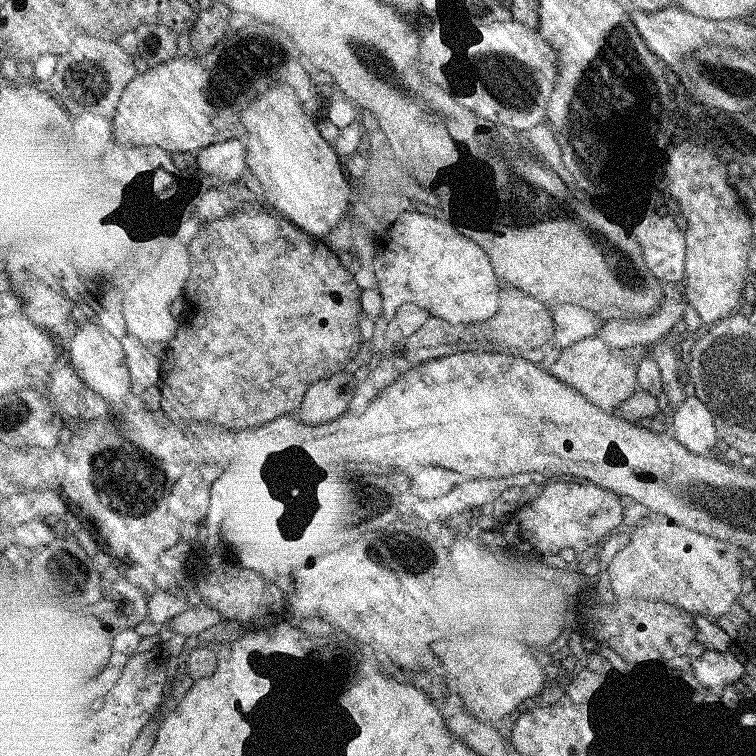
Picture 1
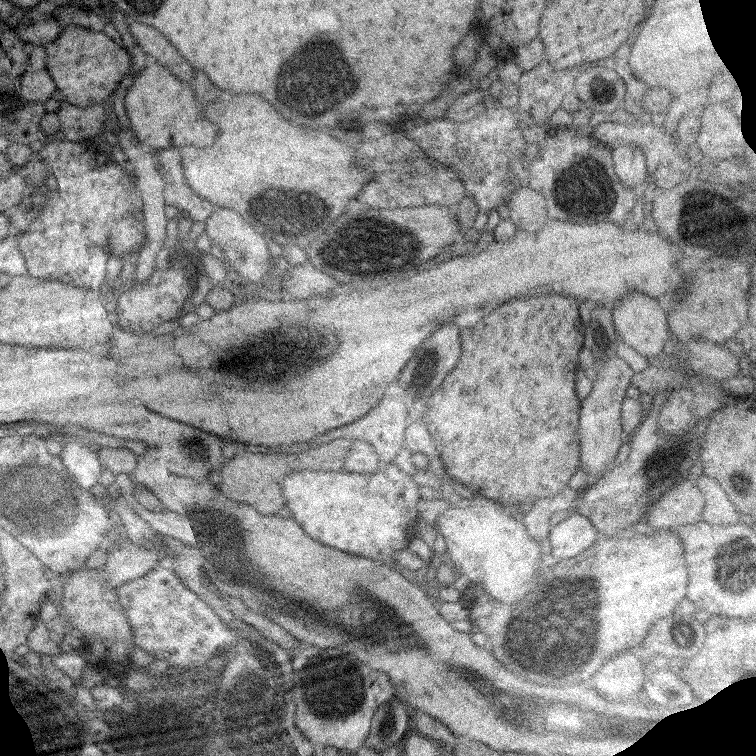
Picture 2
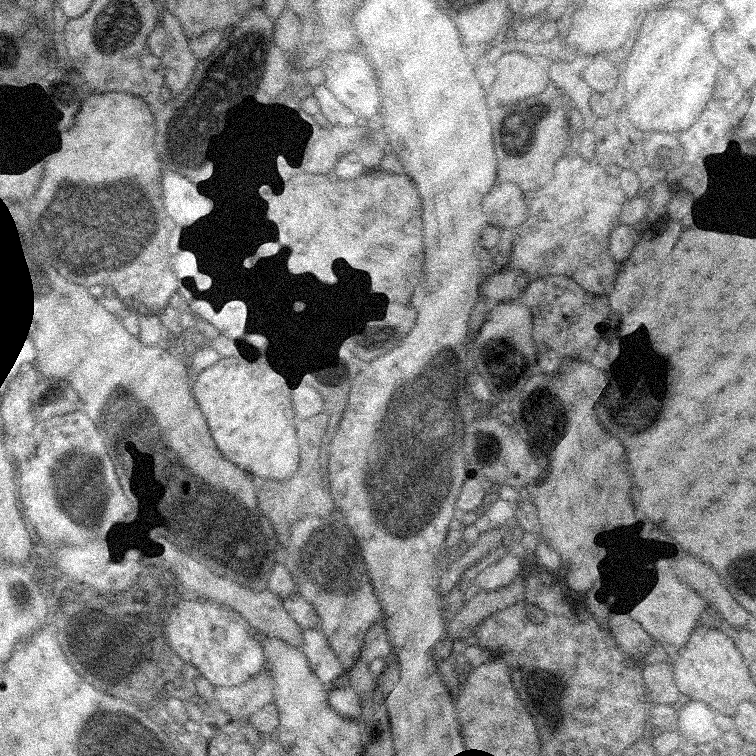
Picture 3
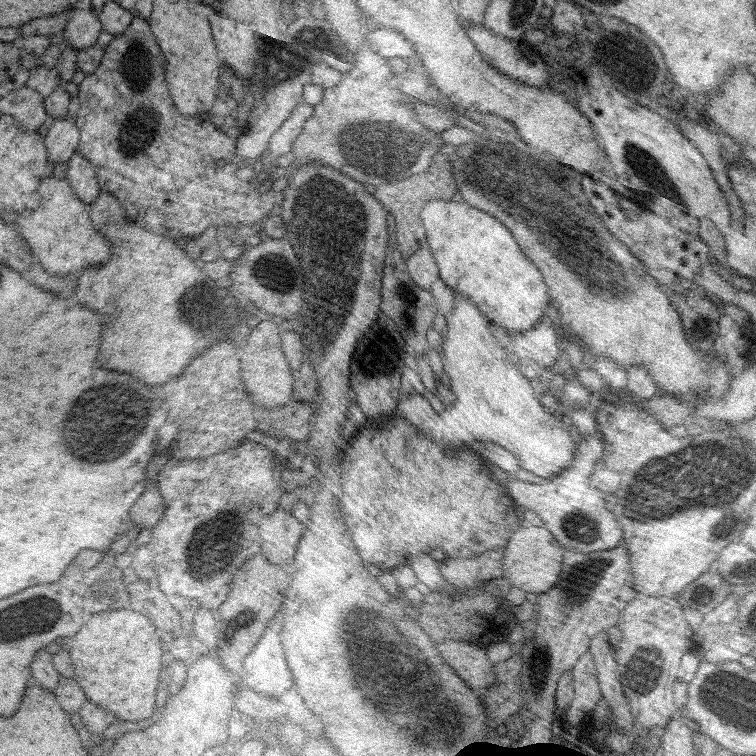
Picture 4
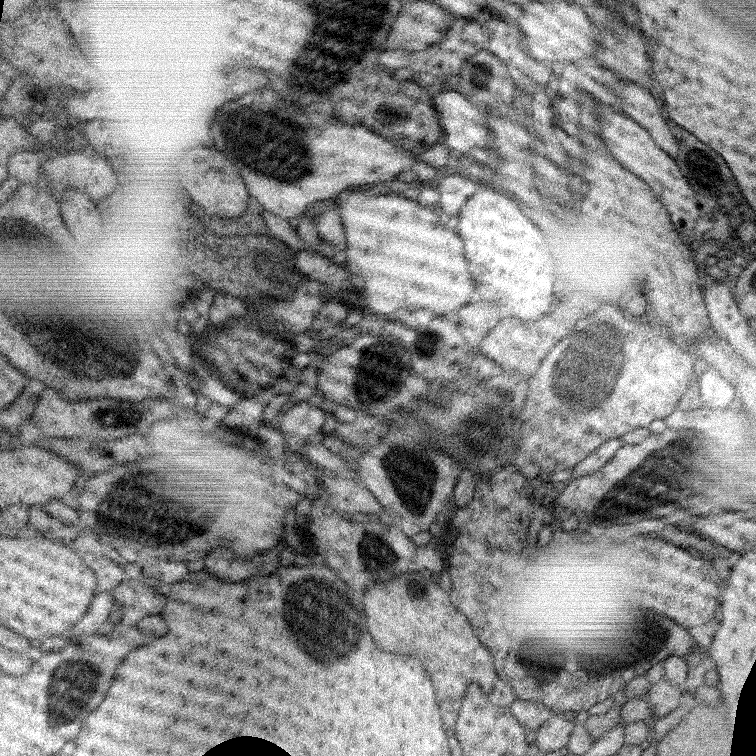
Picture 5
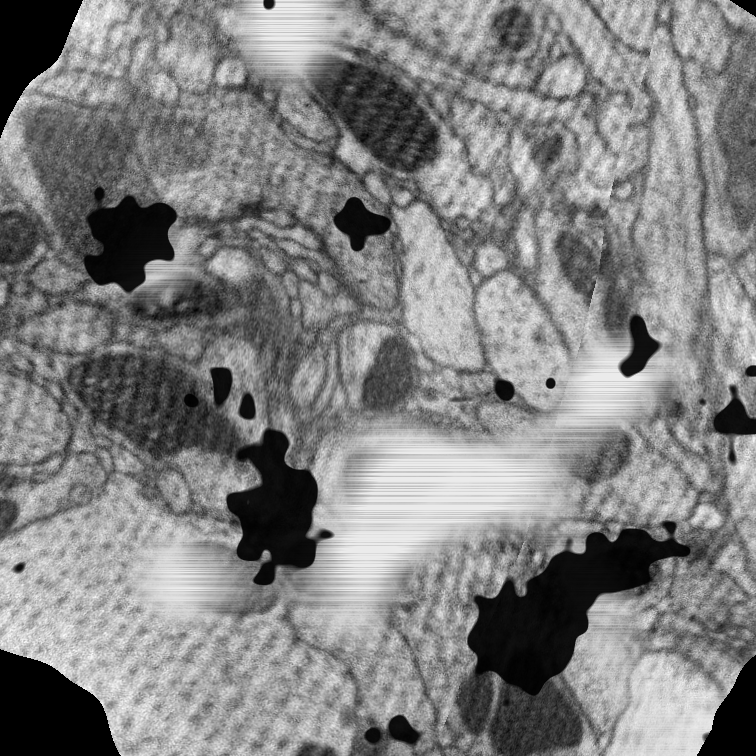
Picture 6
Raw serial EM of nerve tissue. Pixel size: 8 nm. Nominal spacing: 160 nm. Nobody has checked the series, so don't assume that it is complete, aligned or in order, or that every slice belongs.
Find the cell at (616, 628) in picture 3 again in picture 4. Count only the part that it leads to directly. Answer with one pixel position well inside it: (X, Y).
(79, 172)

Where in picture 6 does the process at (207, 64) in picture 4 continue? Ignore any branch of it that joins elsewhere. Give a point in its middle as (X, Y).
(598, 669)

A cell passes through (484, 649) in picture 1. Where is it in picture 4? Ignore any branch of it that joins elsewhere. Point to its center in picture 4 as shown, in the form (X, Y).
(58, 227)

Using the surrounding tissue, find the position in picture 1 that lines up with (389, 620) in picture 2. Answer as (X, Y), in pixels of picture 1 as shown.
(435, 133)

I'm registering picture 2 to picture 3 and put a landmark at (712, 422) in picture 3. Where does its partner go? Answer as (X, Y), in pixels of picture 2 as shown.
(267, 18)

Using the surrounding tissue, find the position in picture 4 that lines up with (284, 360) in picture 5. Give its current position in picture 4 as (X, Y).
(381, 460)

